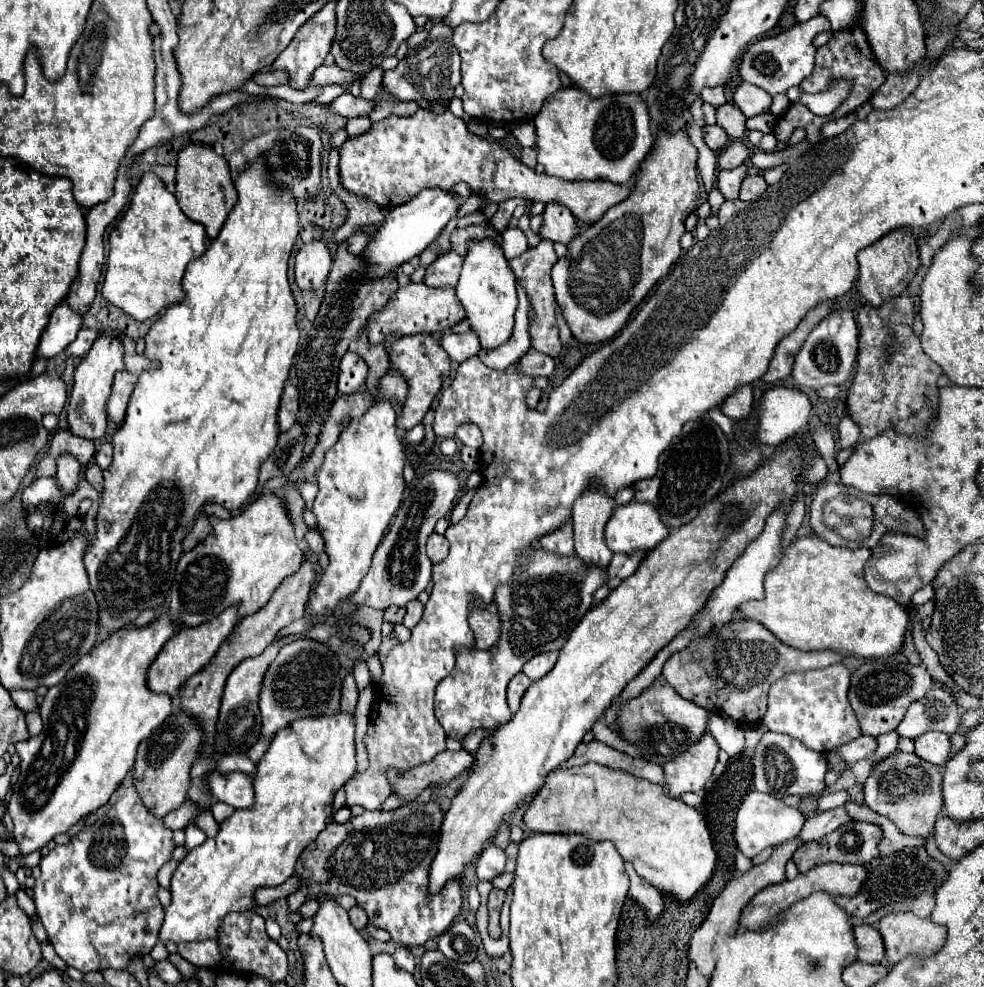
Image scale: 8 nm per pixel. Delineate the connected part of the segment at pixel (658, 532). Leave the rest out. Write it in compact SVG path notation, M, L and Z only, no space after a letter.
M630 501L616 507L606 523L606 545L612 553L650 551L668 537L666 525L652 503Z

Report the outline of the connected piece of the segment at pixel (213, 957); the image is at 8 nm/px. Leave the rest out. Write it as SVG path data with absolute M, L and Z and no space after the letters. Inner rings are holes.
M216 941L184 943L184 945L178 945L178 953L196 967L218 969L220 961L222 961L222 955L220 955L220 949L218 949Z

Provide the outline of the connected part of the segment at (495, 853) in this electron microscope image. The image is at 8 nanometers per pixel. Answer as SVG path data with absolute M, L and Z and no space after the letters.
M488 845L478 859L476 865L476 873L480 881L492 881L496 875L500 875L504 871L504 863L506 863L506 855L502 849L498 849L496 845Z

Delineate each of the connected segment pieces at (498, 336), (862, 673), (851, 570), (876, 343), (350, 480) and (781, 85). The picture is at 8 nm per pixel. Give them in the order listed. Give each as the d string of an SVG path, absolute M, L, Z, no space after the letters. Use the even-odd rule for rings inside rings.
M472 241L468 255L462 265L460 281L456 285L456 295L466 311L466 321L470 329L478 335L482 349L496 349L512 337L514 313L516 313L516 279L502 253L502 249L490 241Z
M890 659L880 661L866 661L852 673L850 683L850 705L860 721L862 733L878 737L882 733L894 731L896 725L902 721L910 703L922 699L932 689L930 673L924 665L910 665L910 663L896 663Z
M818 535L798 537L790 543L780 563L770 569L764 577L764 599L762 601L748 601L740 605L740 613L764 625L772 635L780 637L782 643L788 647L796 647L802 651L816 651L816 649L836 649L846 655L854 657L886 657L902 651L904 633L908 625L906 609L896 603L888 595L876 595L868 589L864 581L864 563L868 561L870 551L862 549L848 549L848 547L834 547Z
M894 297L882 303L880 307L866 305L860 315L860 355L858 355L858 371L852 381L846 409L852 417L852 421L862 429L860 443L876 437L884 429L892 427L904 435L916 435L922 431L922 427L934 417L936 405L938 405L938 377L940 367L928 359L928 355L920 347L920 339L912 331L912 319L914 319L914 305L910 297Z
M376 401L360 419L352 419L346 431L340 433L338 443L326 453L318 473L320 491L312 511L324 539L328 567L314 585L312 597L308 597L308 613L312 617L336 613L350 617L358 609L346 597L354 595L366 577L372 555L400 505L404 493L404 463L406 453L396 433L396 413L388 401Z
M816 15L804 23L796 23L784 33L778 33L774 37L762 37L756 43L752 43L740 61L740 77L760 89L764 89L770 97L784 93L792 85L800 85L804 77L808 77L814 69L814 55L816 47L812 45L812 39L818 33L830 33L830 21L824 15Z

